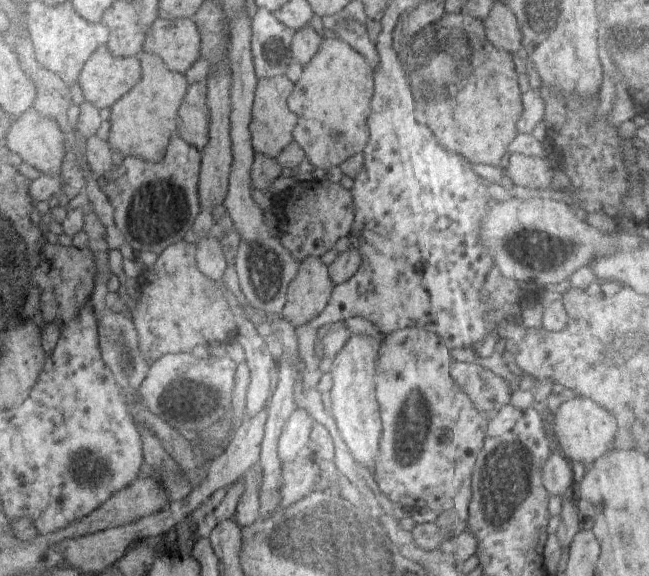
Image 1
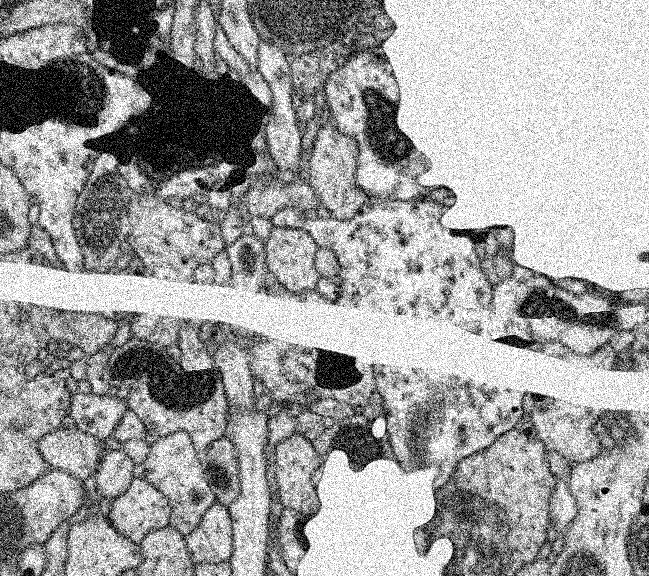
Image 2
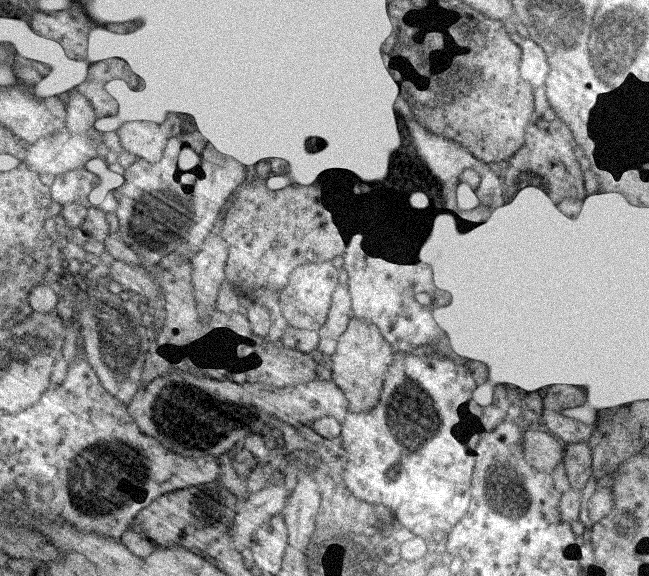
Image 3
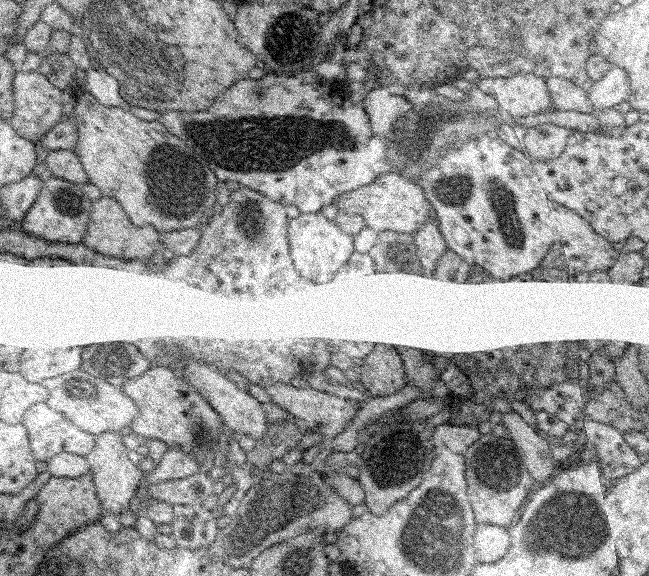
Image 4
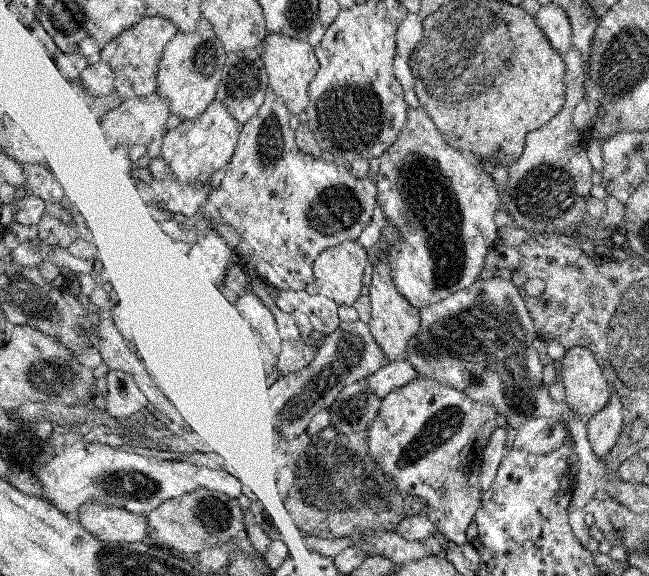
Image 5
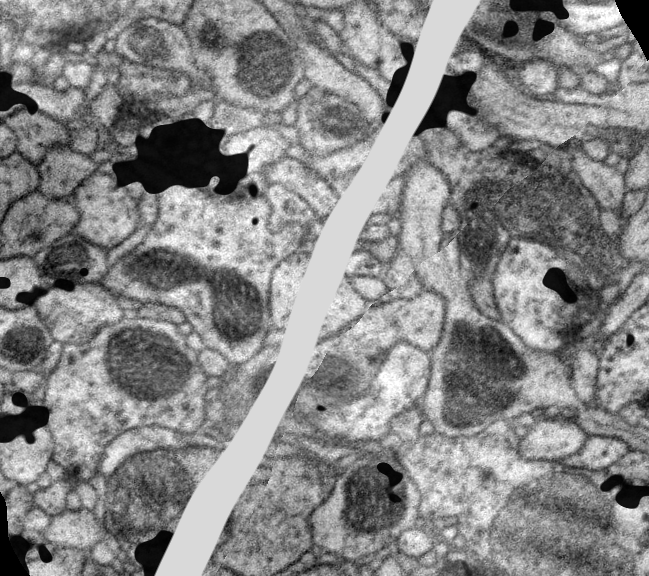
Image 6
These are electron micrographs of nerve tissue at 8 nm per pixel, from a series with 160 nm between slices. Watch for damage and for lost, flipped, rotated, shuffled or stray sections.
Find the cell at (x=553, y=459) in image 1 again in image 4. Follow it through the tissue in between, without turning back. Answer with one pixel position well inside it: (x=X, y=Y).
(x=546, y=142)

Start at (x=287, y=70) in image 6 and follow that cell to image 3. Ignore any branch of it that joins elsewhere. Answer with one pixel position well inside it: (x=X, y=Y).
(x=14, y=367)

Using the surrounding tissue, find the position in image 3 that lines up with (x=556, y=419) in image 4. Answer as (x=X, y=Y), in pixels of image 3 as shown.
(x=281, y=552)

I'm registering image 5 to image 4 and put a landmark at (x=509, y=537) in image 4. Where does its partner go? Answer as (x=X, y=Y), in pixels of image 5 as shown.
(x=138, y=550)

